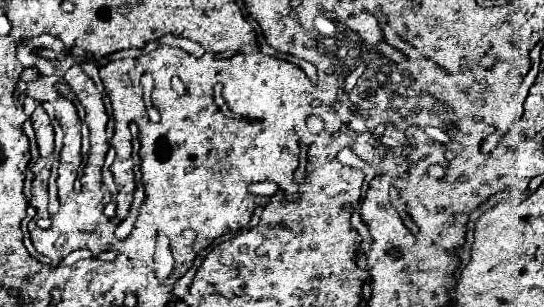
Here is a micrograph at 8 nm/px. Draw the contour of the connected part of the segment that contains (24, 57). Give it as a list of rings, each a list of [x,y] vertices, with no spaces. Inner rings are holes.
[[[26,40],[19,45],[17,48],[17,59],[21,62],[24,68],[29,68],[33,66],[33,53],[32,49],[29,48],[29,45],[26,45]]]

